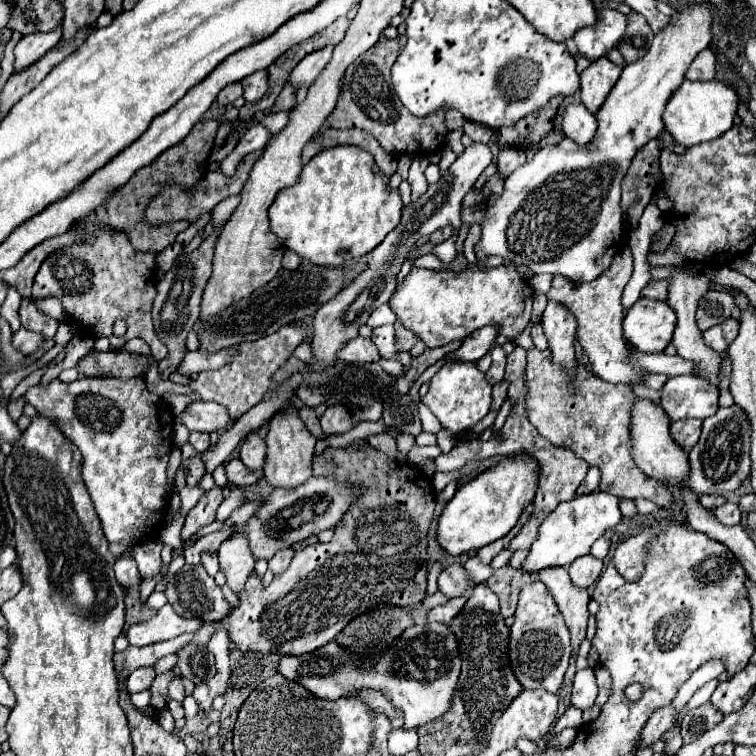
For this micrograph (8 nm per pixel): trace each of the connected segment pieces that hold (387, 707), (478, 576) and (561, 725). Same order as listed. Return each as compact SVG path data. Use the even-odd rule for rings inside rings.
M360 689L356 693L350 693L350 697L362 697L364 703L370 707L370 711L374 713L382 713L390 719L392 727L394 729L400 729L404 725L404 719L402 719L402 711L398 711L386 697L382 691L376 691L376 689Z
M472 553L472 557L466 561L464 569L468 571L468 577L470 577L470 581L472 581L472 587L478 585L478 583L484 583L484 581L488 579L488 575L492 575L492 571L494 571L490 565L484 565L482 561L478 561L478 559L474 557L474 553Z
M570 705L570 707L564 711L564 715L560 715L560 719L556 721L552 733L560 733L562 729L572 727L572 725L582 725L582 711L576 709L574 705Z

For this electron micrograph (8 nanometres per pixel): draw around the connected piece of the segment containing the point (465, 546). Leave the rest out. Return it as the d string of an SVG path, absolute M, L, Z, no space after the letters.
M508 457L496 467L480 473L474 481L462 485L450 503L446 503L436 529L438 545L450 555L462 555L504 537L520 519L536 491L536 467L528 459Z

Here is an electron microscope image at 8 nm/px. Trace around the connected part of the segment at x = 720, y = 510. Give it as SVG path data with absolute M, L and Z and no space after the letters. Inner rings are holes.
M728 501L728 503L712 509L712 515L720 523L724 523L724 525L738 525L740 523L740 517L742 517L742 511L740 511L740 507L736 503L730 503Z

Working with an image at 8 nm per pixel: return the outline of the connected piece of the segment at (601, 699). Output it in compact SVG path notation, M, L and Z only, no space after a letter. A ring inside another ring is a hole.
M596 665L594 673L596 673L598 687L600 687L600 693L598 693L596 698L596 705L602 707L608 701L610 693L612 693L612 677L610 677L610 671L606 667L602 667L602 665Z

